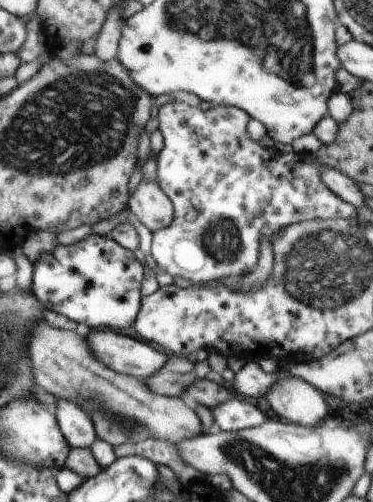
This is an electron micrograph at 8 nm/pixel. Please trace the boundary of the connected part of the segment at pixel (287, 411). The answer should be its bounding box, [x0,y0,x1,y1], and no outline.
[264,362,326,426]

